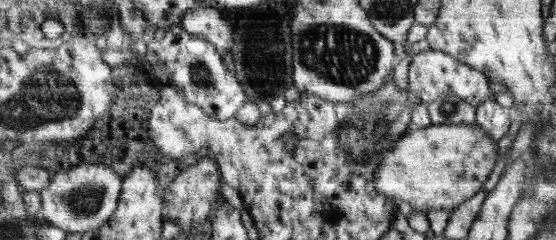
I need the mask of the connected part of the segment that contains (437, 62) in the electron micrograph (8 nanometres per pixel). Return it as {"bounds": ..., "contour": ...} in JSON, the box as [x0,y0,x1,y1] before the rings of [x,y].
{"bounds":[409,49,491,108],"contour":[[[429,49],[414,55],[409,67],[409,87],[416,92],[426,105],[436,101],[440,96],[452,93],[479,108],[491,97],[490,79],[482,72],[462,63],[452,55]]]}

